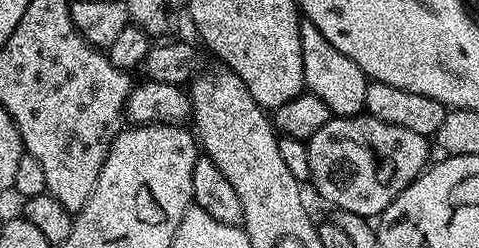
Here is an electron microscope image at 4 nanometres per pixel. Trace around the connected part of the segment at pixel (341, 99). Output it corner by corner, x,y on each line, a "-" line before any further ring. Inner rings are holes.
309,20
299,22
301,31
301,63
303,64
303,83
306,92
317,95
325,107
329,107
331,114
337,117
358,117
365,110
365,91
369,84
366,73
349,59
349,55
341,55
321,31

